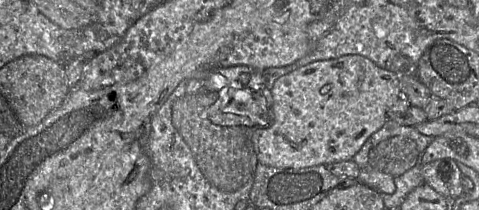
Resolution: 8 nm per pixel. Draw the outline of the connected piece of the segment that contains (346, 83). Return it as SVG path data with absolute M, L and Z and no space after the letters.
M348 54L317 60L279 77L271 89L272 122L252 133L259 163L276 168L300 169L352 160L365 141L387 120L387 112L401 96L400 75L379 67L369 58Z

